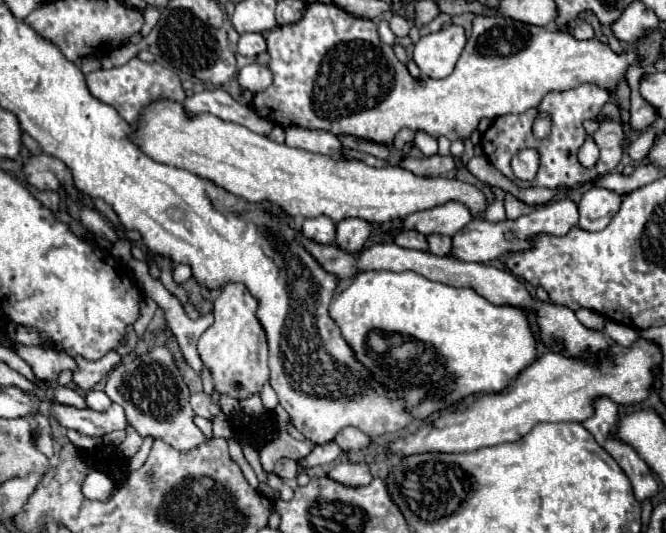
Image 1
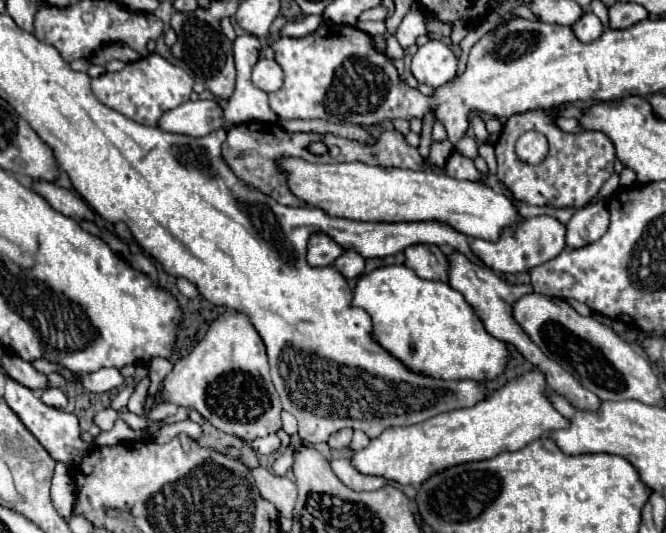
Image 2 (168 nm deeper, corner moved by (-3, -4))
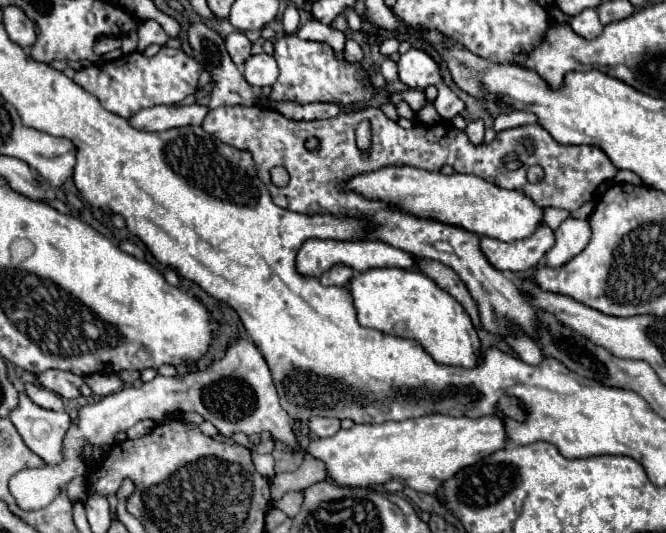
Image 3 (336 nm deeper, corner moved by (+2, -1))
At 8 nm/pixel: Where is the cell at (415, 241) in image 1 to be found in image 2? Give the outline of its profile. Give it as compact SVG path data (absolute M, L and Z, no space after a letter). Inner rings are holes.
M410 245L404 255L406 267L414 269L418 277L448 281L448 261L438 245Z

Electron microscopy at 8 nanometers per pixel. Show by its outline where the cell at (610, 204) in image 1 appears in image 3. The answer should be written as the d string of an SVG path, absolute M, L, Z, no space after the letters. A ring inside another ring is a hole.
M567 218L557 230L555 230L555 244L545 254L545 266L549 268L561 268L571 258L575 258L589 242L589 224L587 220L575 220Z

